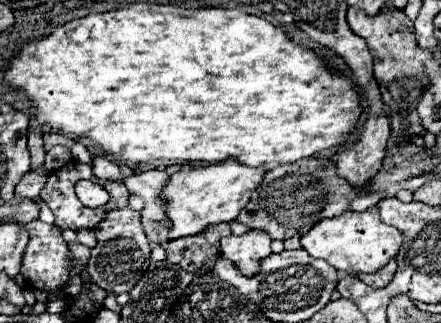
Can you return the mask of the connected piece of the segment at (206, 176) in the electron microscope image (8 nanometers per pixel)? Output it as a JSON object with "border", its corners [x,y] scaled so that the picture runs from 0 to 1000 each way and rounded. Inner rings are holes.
{"border":[[[510,492],[506,505],[483,505],[465,517],[429,517],[383,548],[370,579],[370,616],[379,622],[379,666],[392,690],[383,740],[456,721],[469,697],[519,690],[537,678],[542,653],[565,628],[569,604],[587,585],[601,517],[560,517],[537,492]]]}

